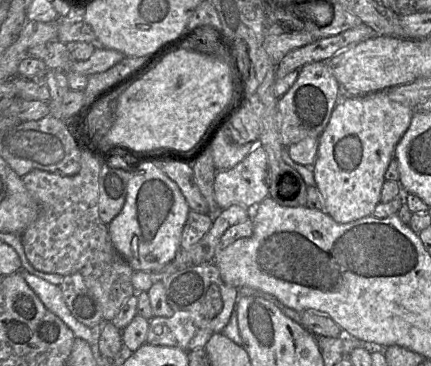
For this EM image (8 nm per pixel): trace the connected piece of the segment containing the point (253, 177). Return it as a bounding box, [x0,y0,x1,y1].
[213,146,269,209]

